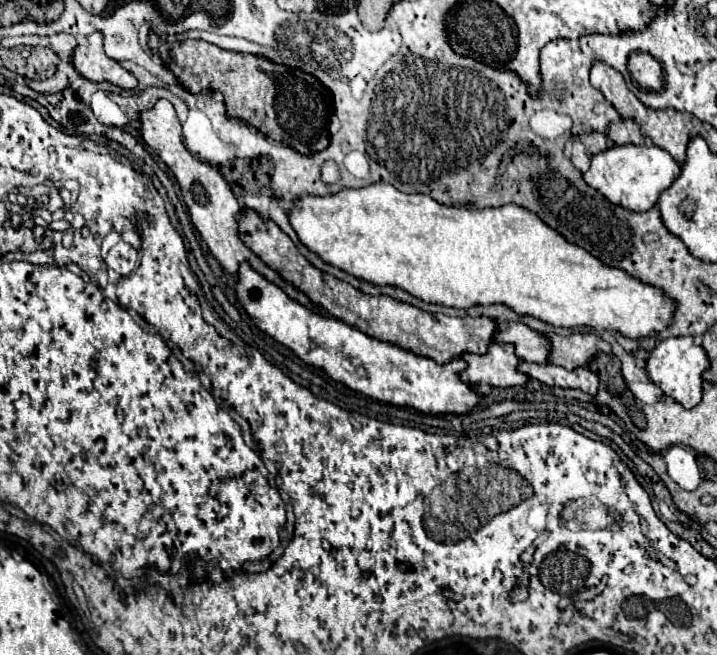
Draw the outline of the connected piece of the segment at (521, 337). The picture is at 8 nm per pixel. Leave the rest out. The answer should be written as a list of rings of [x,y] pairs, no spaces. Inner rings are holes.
[[[509,321],[505,327],[497,329],[493,335],[493,341],[499,343],[511,343],[515,347],[515,355],[521,361],[533,361],[533,363],[547,363],[549,355],[549,341],[529,329],[525,323],[519,321]]]

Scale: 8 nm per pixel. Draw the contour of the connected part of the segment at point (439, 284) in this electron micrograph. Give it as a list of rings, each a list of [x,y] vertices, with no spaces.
[[[373,183],[361,189],[343,189],[329,197],[303,197],[289,211],[289,221],[299,239],[325,263],[375,285],[401,287],[425,303],[461,309],[503,303],[519,315],[529,315],[555,327],[587,325],[613,329],[631,339],[663,331],[675,311],[675,303],[659,289],[633,279],[621,269],[603,265],[591,253],[547,227],[535,213],[517,205],[497,209],[447,207],[429,195],[409,195],[389,183]]]

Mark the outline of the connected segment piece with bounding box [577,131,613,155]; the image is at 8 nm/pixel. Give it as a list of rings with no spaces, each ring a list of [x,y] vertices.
[[[593,131],[593,133],[585,133],[585,135],[579,135],[577,139],[579,139],[581,143],[585,143],[589,155],[593,155],[593,153],[597,153],[597,151],[603,151],[603,149],[607,149],[607,147],[613,145],[611,139],[609,139],[605,133],[597,133],[597,131]]]

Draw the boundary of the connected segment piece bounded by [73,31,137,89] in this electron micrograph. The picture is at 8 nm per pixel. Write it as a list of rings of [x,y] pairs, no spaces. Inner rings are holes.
[[[93,33],[85,37],[81,45],[77,45],[73,53],[75,69],[89,81],[109,81],[121,89],[135,89],[137,79],[121,67],[121,63],[109,59],[103,51],[103,33]]]

